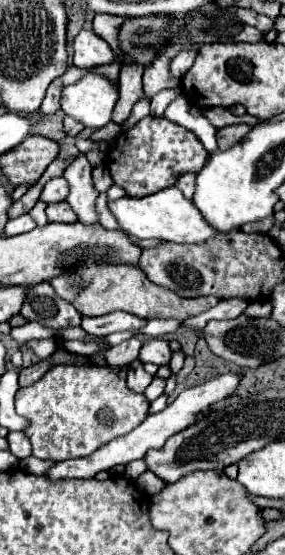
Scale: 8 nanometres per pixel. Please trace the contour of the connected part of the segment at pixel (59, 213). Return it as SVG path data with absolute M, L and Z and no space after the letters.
M68 202L50 204L50 206L46 208L46 214L48 214L48 220L50 220L50 222L66 222L66 224L70 224L70 222L76 222L76 220L78 220L76 214L72 212L72 208L68 206Z

